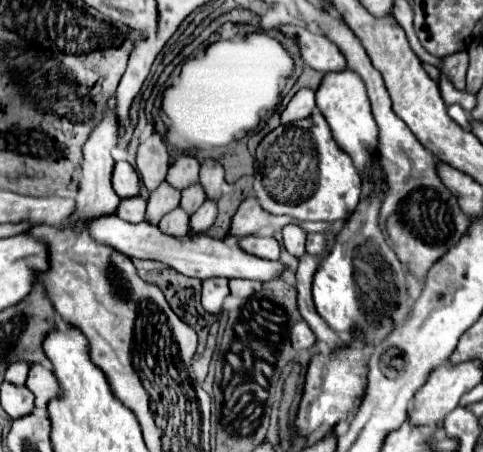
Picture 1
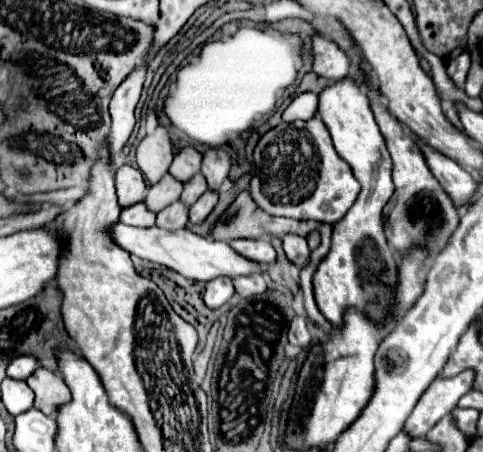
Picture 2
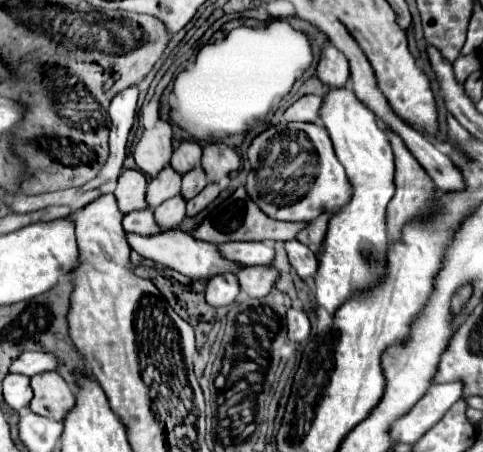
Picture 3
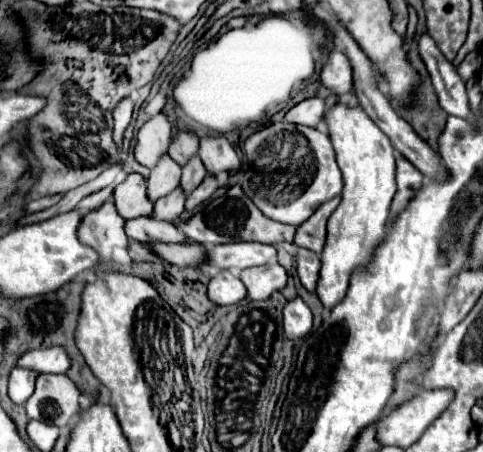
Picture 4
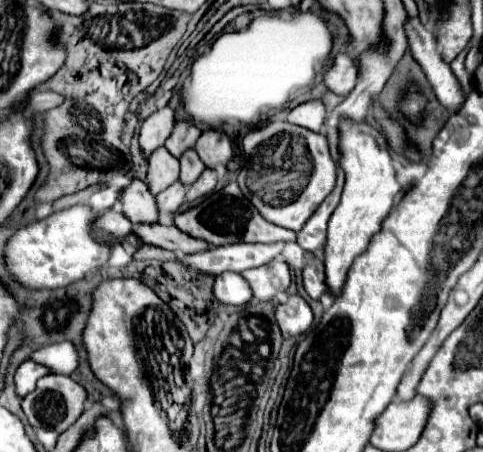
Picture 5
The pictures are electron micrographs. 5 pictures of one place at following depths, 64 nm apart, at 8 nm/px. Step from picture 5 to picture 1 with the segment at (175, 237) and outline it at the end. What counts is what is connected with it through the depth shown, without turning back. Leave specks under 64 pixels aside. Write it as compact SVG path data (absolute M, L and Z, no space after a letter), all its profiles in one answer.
M140 196L120 200L118 216L120 216L122 220L132 222L132 224L136 224L136 222L144 222L144 220L146 220L146 200L140 198Z

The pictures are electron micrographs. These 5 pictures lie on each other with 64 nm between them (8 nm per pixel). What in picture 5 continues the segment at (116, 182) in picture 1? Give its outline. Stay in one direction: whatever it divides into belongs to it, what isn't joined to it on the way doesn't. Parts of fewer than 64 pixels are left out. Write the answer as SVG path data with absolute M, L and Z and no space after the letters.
M134 180L120 200L120 210L128 216L132 224L154 224L158 222L158 208L154 196L142 180Z

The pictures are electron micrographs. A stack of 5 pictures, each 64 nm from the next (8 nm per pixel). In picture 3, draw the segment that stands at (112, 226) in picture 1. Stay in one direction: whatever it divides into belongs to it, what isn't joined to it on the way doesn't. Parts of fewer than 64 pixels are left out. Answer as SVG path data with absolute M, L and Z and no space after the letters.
M172 230L172 232L162 232L162 234L154 234L154 236L136 236L136 234L126 234L128 244L132 250L136 250L138 254L142 254L144 258L150 258L154 262L160 262L168 268L176 268L176 272L184 274L184 276L192 276L192 278L212 278L212 270L216 270L218 274L224 272L234 272L238 270L236 264L232 264L230 260L224 260L218 252L218 248L210 242L202 242L192 238L190 234L182 232L182 230Z

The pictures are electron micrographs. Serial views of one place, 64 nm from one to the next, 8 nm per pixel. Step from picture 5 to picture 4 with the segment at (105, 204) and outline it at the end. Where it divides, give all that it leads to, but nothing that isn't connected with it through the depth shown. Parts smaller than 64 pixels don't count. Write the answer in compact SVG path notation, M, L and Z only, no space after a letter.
M108 186L108 188L104 188L104 190L96 192L96 194L90 194L90 196L86 196L84 200L80 200L80 204L76 206L76 210L84 212L84 214L90 212L90 210L96 210L96 208L100 208L104 202L110 200L112 192L114 192L114 186Z

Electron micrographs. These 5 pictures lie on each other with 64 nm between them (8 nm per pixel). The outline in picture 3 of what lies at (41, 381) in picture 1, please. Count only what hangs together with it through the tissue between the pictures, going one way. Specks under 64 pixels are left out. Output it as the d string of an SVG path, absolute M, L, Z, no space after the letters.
M44 372L32 376L32 390L34 390L34 398L28 408L56 422L62 422L62 418L76 404L74 402L76 396L70 390L68 382L56 372Z

